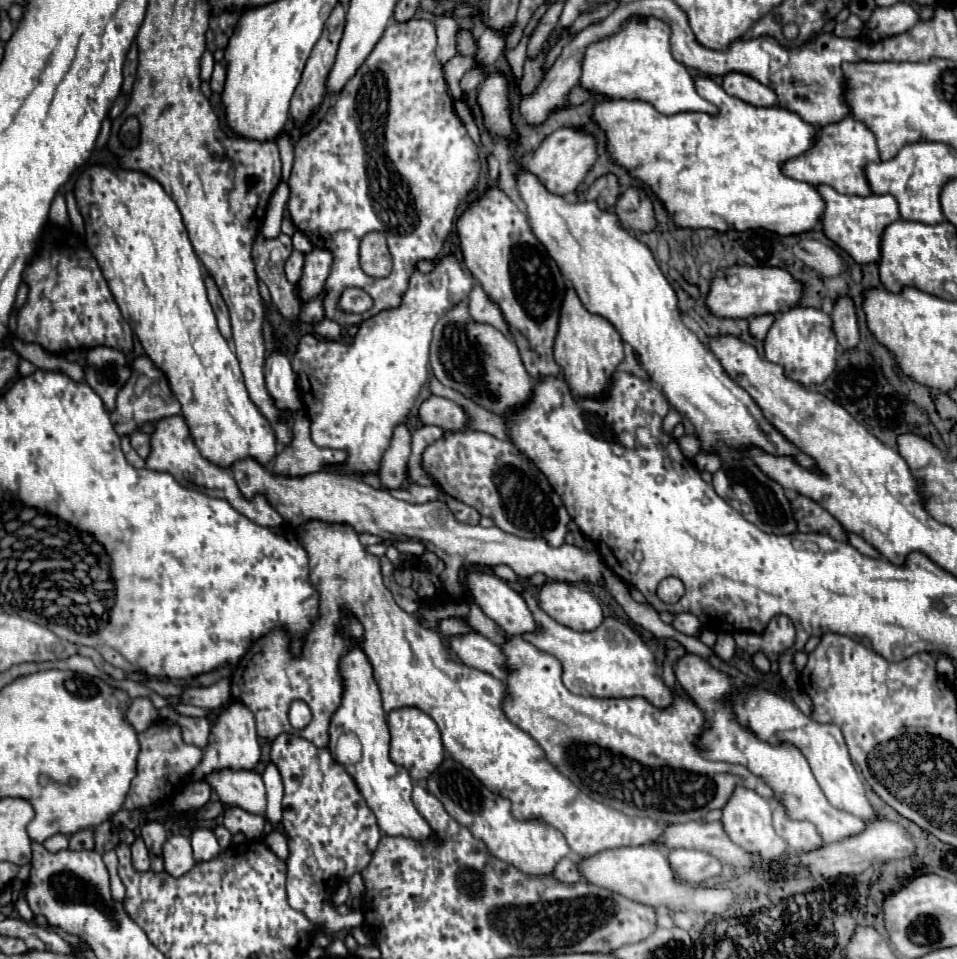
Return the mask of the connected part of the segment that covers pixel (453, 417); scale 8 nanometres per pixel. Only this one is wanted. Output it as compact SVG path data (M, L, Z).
M430 395L418 411L418 417L424 425L436 425L444 431L460 431L464 429L466 415L464 409L458 407L454 401Z

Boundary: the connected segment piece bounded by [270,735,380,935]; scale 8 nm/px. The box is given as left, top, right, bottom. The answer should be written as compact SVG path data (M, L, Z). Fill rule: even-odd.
M278 735L272 743L270 759L278 767L284 783L282 823L290 847L286 881L290 907L317 925L316 933L330 935L360 927L364 922L361 911L337 914L331 895L333 885L348 881L370 863L380 841L374 813L360 795L354 779L328 749L318 749L298 735Z

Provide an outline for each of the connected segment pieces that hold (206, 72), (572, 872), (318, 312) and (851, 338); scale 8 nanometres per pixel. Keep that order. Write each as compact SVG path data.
M204 51L202 55L202 61L200 61L200 67L202 67L202 73L200 73L200 79L202 81L208 81L210 75L212 75L212 67L214 67L214 57L210 51Z
M566 857L562 861L558 861L556 869L554 869L554 877L564 881L564 883L576 883L580 881L580 873L578 873L578 867L576 867L576 861L572 857Z
M322 291L312 301L302 303L298 321L302 321L302 323L318 323L318 321L322 321L324 319L324 297L326 297L326 291Z
M838 297L832 311L836 339L842 349L852 349L858 345L858 319L854 311L854 301L850 297Z

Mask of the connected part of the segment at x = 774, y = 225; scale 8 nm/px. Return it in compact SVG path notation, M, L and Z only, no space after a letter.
M698 77L696 79L696 87L700 91L702 97L708 97L710 103L714 103L720 111L718 115L708 115L708 113L678 113L678 115L662 115L658 113L650 103L642 103L642 101L616 101L616 99L610 99L610 101L604 101L604 103L596 103L594 105L594 119L598 121L598 125L606 131L606 137L608 137L608 149L610 149L610 155L612 159L626 167L630 171L632 177L644 181L646 185L650 185L654 189L654 193L660 197L660 201L664 203L666 211L672 215L674 223L678 227L692 227L692 229L700 229L700 227L710 227L710 229L716 229L716 231L730 231L730 229L736 229L736 231L746 231L746 229L768 229L768 231L776 231L778 235L798 235L798 233L806 233L810 231L814 225L820 223L822 219L822 213L826 209L826 203L822 199L822 195L818 193L818 189L814 185L808 185L808 183L802 183L802 181L796 181L796 179L790 179L782 173L782 165L788 161L788 159L794 159L794 157L800 157L804 155L814 143L816 143L816 137L820 133L820 127L804 121L798 113L792 113L788 109L782 109L778 105L772 105L772 107L754 107L738 97L732 97L728 95L718 83L714 83L710 77Z

